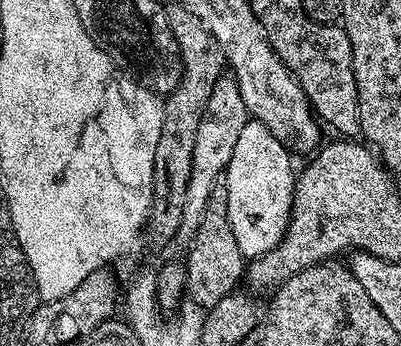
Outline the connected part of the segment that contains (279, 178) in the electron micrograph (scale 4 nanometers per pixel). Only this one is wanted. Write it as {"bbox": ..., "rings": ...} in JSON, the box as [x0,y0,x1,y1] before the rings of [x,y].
{"bbox":[225,118,297,261],"rings":[[[248,118],[245,129],[241,129],[241,135],[237,137],[233,157],[229,157],[225,172],[229,229],[233,229],[237,249],[241,249],[247,261],[269,253],[269,249],[282,241],[289,225],[297,171],[291,168],[291,155],[282,142],[284,140],[264,123]]]}

